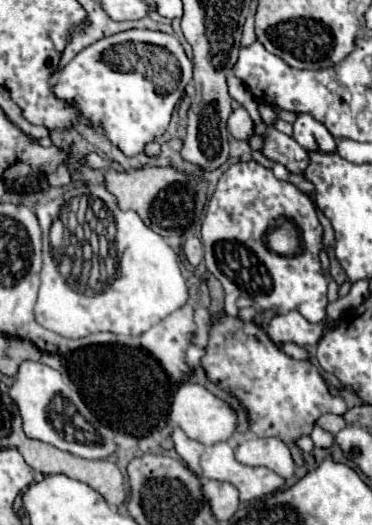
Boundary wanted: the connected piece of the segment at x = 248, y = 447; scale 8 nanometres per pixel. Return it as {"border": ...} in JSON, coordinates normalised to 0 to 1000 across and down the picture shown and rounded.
{"border":[[[675,829],[664,836],[648,836],[642,848],[632,851],[632,874],[653,886],[723,890],[728,897],[739,897],[766,912],[788,909],[788,897],[793,897],[772,848],[745,832],[702,836]]]}

